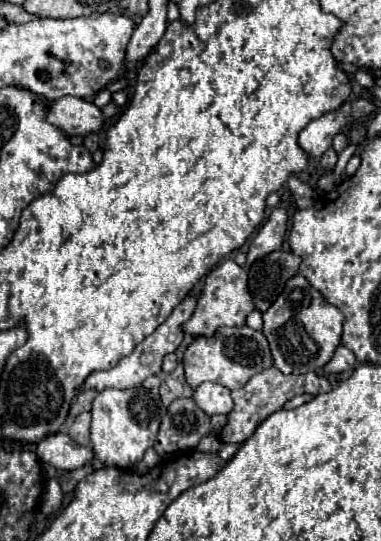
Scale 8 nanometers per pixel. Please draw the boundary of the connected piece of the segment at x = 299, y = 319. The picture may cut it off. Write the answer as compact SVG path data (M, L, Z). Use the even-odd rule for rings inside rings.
M302 275L292 277L278 301L264 313L264 335L270 343L274 367L286 375L304 375L324 367L340 345L344 315L330 305Z

